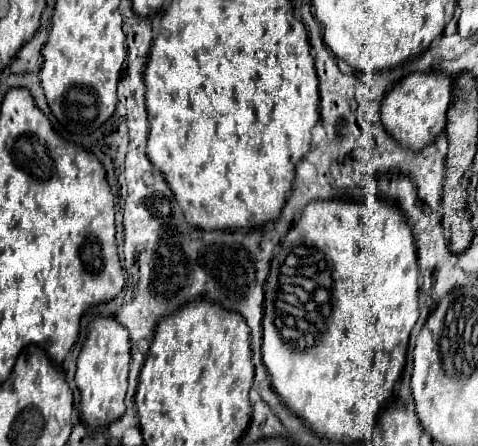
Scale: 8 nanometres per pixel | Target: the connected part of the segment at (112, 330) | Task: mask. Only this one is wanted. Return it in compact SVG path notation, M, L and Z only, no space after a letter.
M95 316L87 326L87 338L77 358L75 382L81 392L81 418L91 430L121 418L125 414L125 392L127 392L127 374L131 362L131 344L129 332L113 316Z

